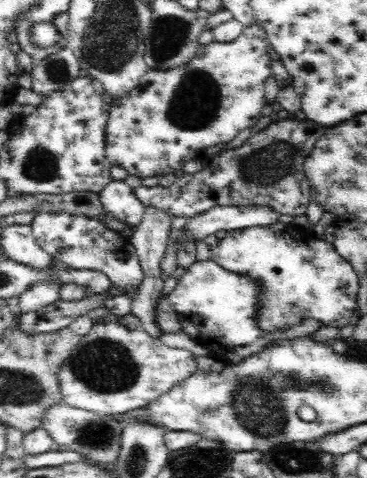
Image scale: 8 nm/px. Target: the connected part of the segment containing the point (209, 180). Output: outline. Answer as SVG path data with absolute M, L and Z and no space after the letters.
M280 118L258 131L240 147L223 151L220 169L214 168L209 162L199 172L186 173L183 177L176 178L170 187L141 185L133 188L132 192L145 208L152 207L172 217L183 216L186 219L220 205L256 208L267 206L280 215L302 216L311 201L303 162L324 131L324 127L308 118Z

